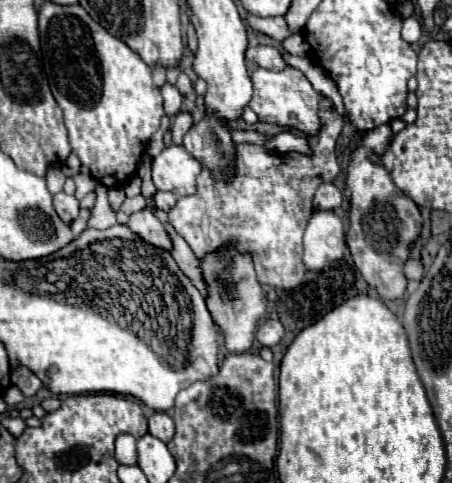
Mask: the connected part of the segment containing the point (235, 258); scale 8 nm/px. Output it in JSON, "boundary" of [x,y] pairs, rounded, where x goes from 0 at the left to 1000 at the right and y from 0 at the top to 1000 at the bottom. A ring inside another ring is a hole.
{"boundary":[[[491,513],[478,526],[460,526],[451,542],[442,542],[442,551],[465,609],[456,629],[473,667],[487,675],[496,692],[500,720],[509,729],[553,725],[566,692],[566,671],[588,642],[588,617],[580,592],[566,580],[553,530],[527,526],[518,513]]]}

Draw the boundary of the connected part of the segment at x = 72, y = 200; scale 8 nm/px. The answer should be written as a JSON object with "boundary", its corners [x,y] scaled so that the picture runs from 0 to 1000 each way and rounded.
{"boundary":[[[124,402],[119,406],[119,431],[128,439],[128,447],[137,451],[137,460],[155,464],[173,451],[177,439],[177,418],[168,414],[168,406],[150,406],[150,402]]]}

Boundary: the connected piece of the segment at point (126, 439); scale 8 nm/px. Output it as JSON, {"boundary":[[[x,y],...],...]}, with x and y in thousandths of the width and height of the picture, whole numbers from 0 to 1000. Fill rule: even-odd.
{"boundary":[[[292,899],[257,907],[257,952],[265,961],[301,961],[301,907]]]}

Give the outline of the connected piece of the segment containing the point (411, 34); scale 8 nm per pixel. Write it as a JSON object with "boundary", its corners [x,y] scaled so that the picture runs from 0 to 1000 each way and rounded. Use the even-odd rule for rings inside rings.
{"boundary":[[[907,33],[907,37],[898,37],[894,41],[894,54],[889,54],[889,79],[898,83],[898,87],[920,87],[925,79],[929,79],[929,66],[934,66],[934,58],[929,58],[929,46],[916,37],[916,33]]]}

